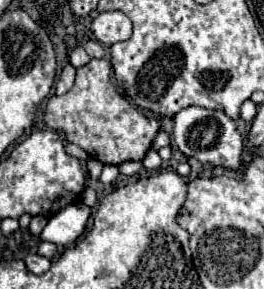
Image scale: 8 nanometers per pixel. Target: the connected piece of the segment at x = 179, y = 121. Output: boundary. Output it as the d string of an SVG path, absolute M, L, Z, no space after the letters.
M186 107L174 117L174 129L172 135L176 139L178 149L186 157L196 157L200 163L210 163L216 167L224 167L230 171L240 171L244 169L244 139L238 131L238 125L234 119L228 119L224 111L212 111L212 109L202 109L202 107Z

